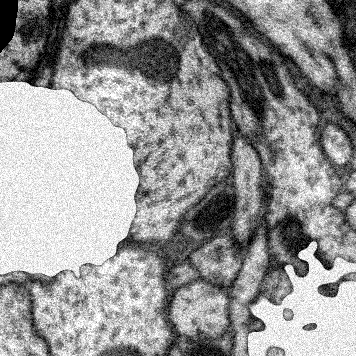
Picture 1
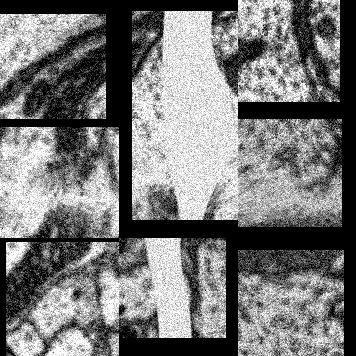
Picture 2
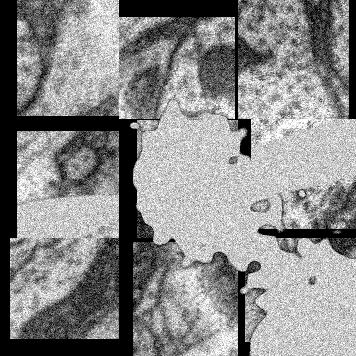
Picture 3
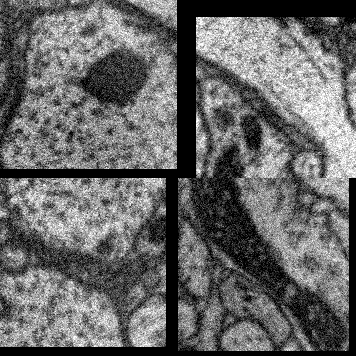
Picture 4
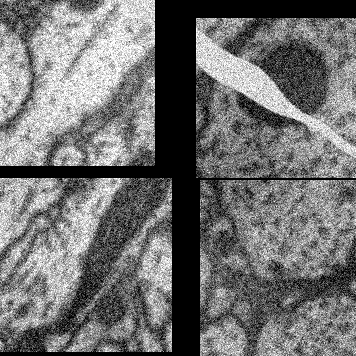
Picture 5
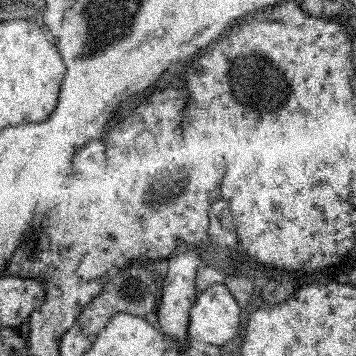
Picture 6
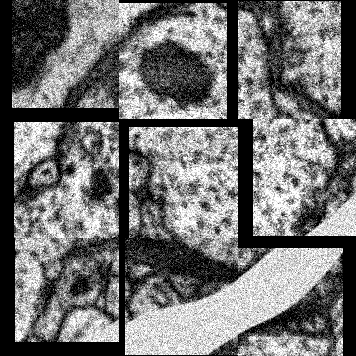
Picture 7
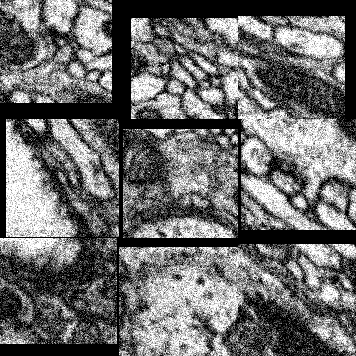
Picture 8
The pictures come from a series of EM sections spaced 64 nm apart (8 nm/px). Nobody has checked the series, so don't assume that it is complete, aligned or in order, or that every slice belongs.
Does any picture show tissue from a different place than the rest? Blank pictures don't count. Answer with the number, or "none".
8

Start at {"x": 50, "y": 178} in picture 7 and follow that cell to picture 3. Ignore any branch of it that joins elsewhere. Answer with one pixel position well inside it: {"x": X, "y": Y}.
{"x": 77, "y": 169}

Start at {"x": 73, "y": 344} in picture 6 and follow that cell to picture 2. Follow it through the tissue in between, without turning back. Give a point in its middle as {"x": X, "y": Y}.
{"x": 26, "y": 344}

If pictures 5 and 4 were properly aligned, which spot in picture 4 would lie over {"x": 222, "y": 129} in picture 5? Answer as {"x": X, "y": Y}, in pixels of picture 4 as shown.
{"x": 163, "y": 98}

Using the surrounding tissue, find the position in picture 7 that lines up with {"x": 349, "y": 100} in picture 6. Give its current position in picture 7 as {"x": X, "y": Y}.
{"x": 266, "y": 82}

